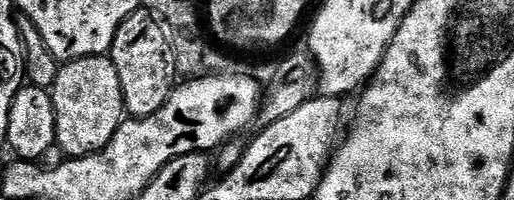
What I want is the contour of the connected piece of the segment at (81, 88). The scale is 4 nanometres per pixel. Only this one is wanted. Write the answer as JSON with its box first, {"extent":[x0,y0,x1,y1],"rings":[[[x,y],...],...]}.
{"extent":[52,54,124,159],"rings":[[[109,54],[63,62],[56,73],[52,98],[56,117],[56,147],[63,151],[63,156],[71,159],[104,149],[124,121],[120,73],[116,73],[116,65]]]}

